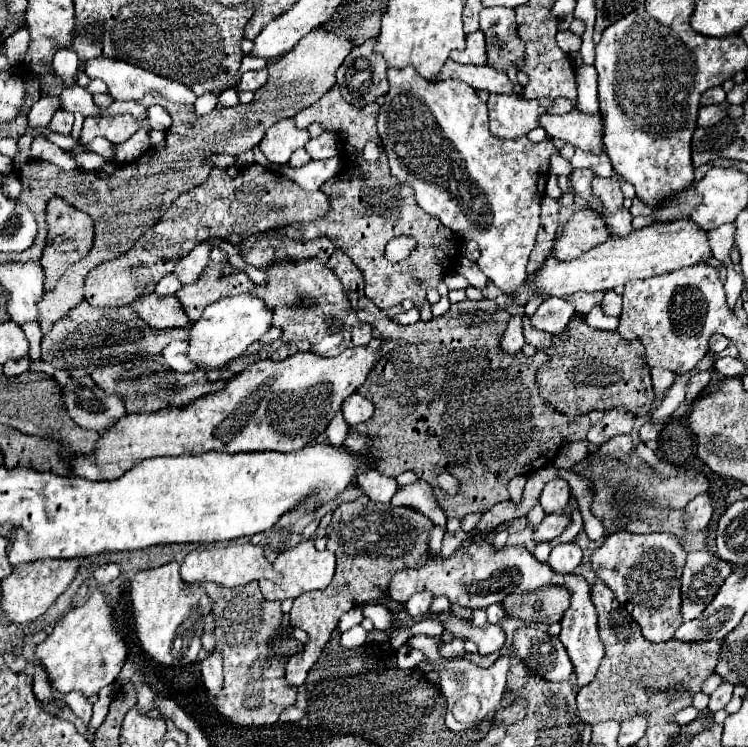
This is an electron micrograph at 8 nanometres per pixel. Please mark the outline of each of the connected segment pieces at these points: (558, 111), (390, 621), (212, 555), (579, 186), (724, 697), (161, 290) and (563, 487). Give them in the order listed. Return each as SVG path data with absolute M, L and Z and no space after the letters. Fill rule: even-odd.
M560 97L560 99L556 99L556 101L552 103L552 107L548 109L548 113L550 113L550 115L562 115L562 113L568 113L568 111L572 111L572 109L574 109L572 101Z
M370 603L364 607L364 617L368 617L374 623L374 629L382 629L388 631L394 627L394 611L390 607L386 607L384 603Z
M232 543L228 547L218 547L218 549L196 549L190 555L186 555L180 575L186 583L212 581L224 587L238 587L260 579L272 579L272 581L280 579L278 573L274 573L274 565L266 559L264 549L254 543Z
M574 169L572 175L572 189L576 195L592 201L592 189L590 189L590 181L594 179L594 173L590 173L590 169Z
M722 683L722 685L710 695L710 705L708 705L708 709L710 709L712 713L716 713L716 711L724 709L730 699L732 699L732 685L730 685L730 683Z
M168 275L168 277L164 277L164 279L158 283L158 287L156 287L156 295L162 295L162 297L166 297L166 295L174 295L180 287L182 287L182 283L180 283L174 275Z
M566 479L550 481L540 497L540 505L546 513L562 513L570 501L570 485Z

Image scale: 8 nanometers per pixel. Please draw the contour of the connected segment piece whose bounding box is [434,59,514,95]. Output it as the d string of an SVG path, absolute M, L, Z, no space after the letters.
M448 59L438 77L434 77L434 81L446 79L462 79L476 91L484 89L488 93L506 93L506 95L514 93L514 85L506 77L506 73L500 73L488 65L460 65Z

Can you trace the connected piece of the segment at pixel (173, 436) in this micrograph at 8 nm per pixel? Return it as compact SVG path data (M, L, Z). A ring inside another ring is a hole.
M398 341L380 349L354 347L332 359L306 351L284 361L256 361L226 381L222 389L198 397L186 407L122 417L102 433L94 453L74 455L72 469L78 477L102 481L122 477L138 461L150 457L200 455L206 451L298 451L316 443L342 401L366 381L376 361L396 345Z

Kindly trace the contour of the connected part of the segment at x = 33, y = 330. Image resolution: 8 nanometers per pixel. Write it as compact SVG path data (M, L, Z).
M26 323L22 325L24 333L26 333L26 339L30 343L30 359L32 361L40 361L42 353L40 353L40 341L42 341L42 331L40 331L40 325L38 323Z

